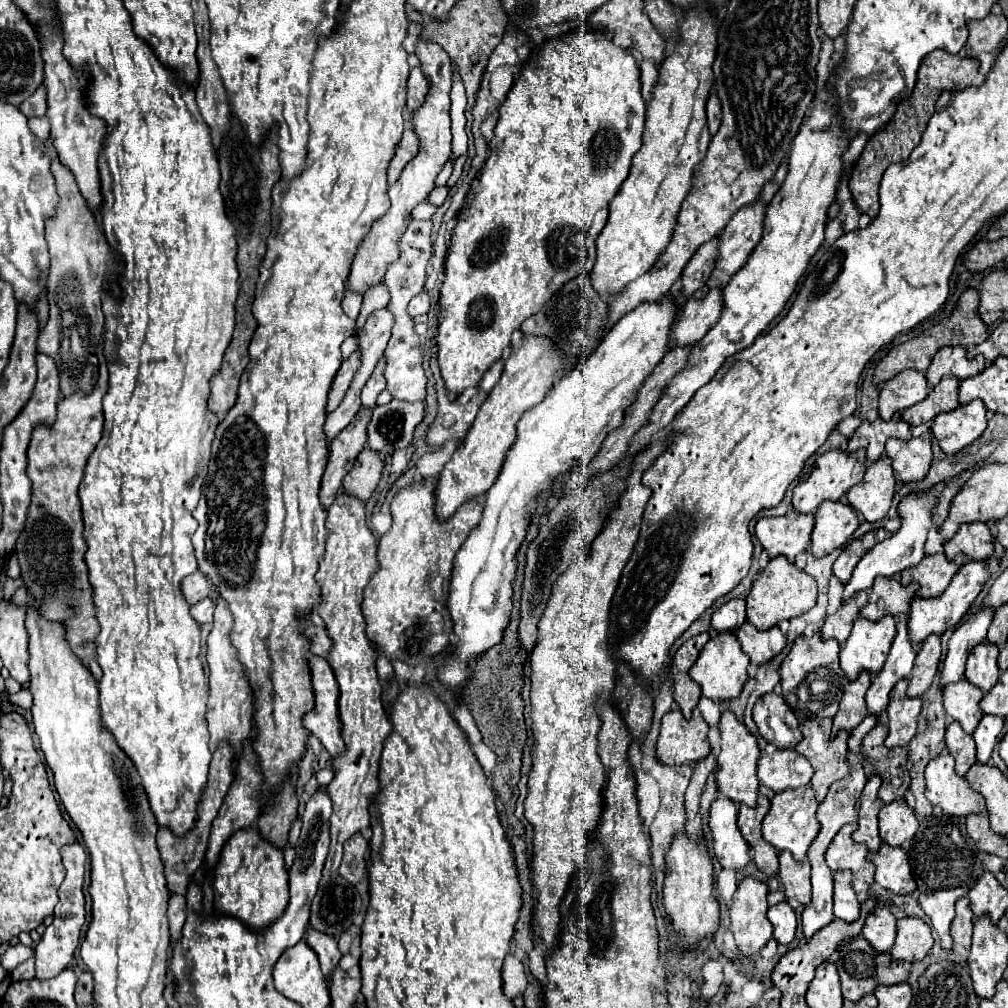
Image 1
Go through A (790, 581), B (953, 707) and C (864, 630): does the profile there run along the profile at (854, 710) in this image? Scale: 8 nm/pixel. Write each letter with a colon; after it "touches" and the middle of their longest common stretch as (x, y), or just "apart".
A: apart
B: apart
C: touches (860, 675)

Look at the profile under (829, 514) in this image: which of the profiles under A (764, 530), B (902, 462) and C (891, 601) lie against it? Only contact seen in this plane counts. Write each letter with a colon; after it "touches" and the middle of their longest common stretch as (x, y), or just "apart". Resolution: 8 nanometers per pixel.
A: touches (812, 531)
B: apart
C: apart

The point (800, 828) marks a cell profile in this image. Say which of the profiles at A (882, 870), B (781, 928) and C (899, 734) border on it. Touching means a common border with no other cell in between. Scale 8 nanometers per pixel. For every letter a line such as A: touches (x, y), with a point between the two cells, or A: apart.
A: apart
B: apart
C: apart

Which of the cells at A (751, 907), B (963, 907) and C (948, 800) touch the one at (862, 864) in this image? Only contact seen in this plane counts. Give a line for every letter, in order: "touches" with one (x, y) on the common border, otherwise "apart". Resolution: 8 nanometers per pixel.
A: apart
B: apart
C: apart

